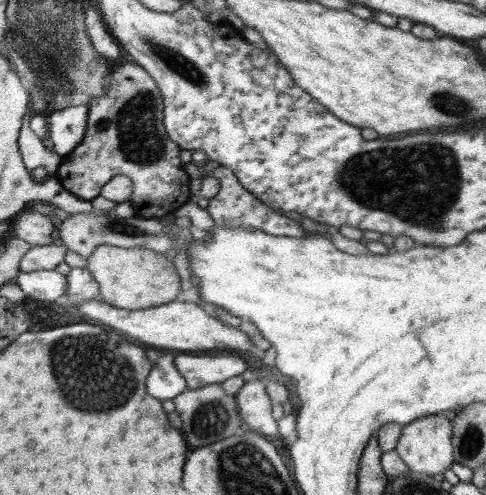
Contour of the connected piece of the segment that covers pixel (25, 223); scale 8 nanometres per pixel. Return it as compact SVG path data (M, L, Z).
M33 211L18 216L18 221L14 223L14 234L31 246L48 245L55 242L54 228L49 216Z

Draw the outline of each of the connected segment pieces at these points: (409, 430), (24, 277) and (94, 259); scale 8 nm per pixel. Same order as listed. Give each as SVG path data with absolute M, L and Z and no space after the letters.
M444 413L424 416L403 426L402 435L395 451L412 472L442 474L453 463L453 445L451 444L451 422Z
M33 270L18 273L15 281L25 296L32 300L64 300L67 291L67 278L54 270Z
M100 245L87 258L86 268L92 273L99 286L100 299L111 306L127 310L141 310L175 301L183 287L183 276L175 269L166 255L158 254L147 248L124 248L112 245Z

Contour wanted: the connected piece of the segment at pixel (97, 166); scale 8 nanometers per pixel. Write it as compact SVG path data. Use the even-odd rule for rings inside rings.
M113 63L106 94L92 98L88 106L84 138L68 156L62 157L54 175L69 193L92 201L106 182L120 174L132 179L130 201L136 217L165 217L189 200L190 178L180 162L181 148L167 135L163 98L149 72L136 63Z

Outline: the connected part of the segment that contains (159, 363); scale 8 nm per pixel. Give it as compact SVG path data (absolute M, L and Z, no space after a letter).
M164 354L156 360L146 382L148 394L158 400L173 400L187 388L187 382L178 373L175 360L170 354Z

